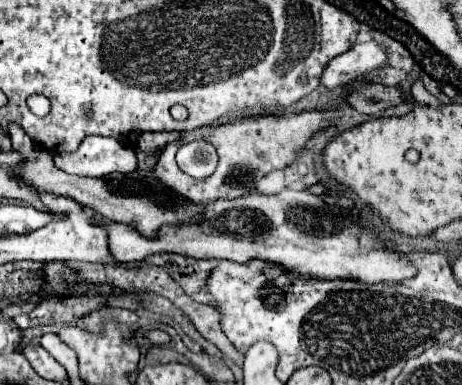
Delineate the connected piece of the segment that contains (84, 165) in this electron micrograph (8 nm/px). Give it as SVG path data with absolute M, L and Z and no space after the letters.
M88 137L82 141L78 151L54 155L54 165L70 175L104 177L116 171L134 171L136 153L126 149L122 143L108 141L104 137Z

